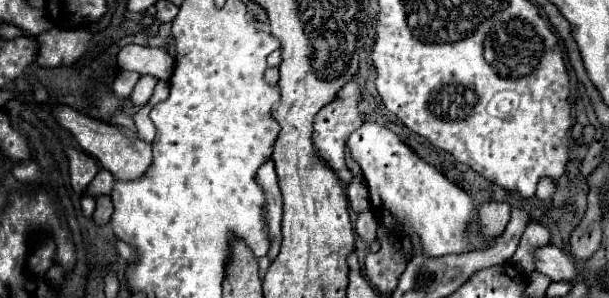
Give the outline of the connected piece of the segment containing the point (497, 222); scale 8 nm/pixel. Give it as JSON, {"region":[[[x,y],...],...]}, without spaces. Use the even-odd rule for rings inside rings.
{"region":[[[495,201],[483,203],[477,211],[479,211],[477,227],[481,235],[487,239],[499,237],[505,231],[511,217],[511,207],[507,203],[495,203]]]}

